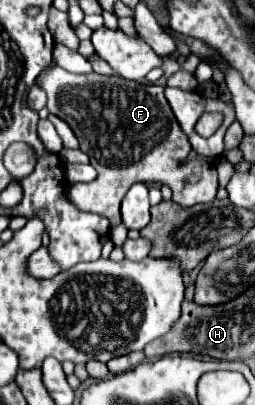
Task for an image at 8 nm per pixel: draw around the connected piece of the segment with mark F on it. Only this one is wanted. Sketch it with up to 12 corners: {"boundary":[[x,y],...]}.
{"boundary":[[55,67],[39,85],[97,169],[71,184],[119,225],[137,183],[181,207],[217,195],[189,177],[189,139],[161,85]]}

